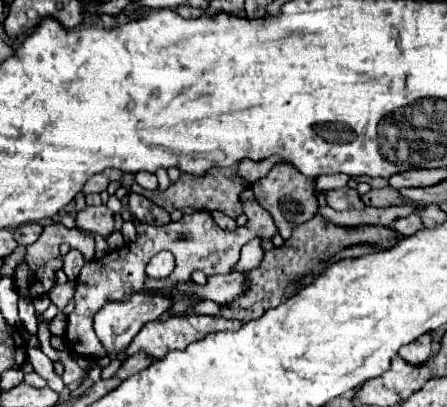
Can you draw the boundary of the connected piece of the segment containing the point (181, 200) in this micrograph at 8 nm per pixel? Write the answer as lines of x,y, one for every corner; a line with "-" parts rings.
234,163
232,167
212,167
202,177
182,175
166,191
146,191
138,183
132,183
132,191
148,197
150,201
154,201
158,207
162,207
166,211
176,211
178,209
182,213
194,213
194,211
200,211
200,209
202,211
214,211
214,209
218,209
218,211
222,211
222,213
226,213
226,215
230,215
230,217
236,219
242,213
240,195
248,187
246,181
242,181
238,177
238,165
240,163

